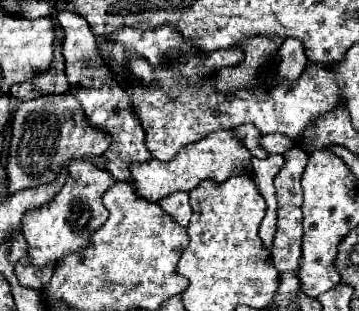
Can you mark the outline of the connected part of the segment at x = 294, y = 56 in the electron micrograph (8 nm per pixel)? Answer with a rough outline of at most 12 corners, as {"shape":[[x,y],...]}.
{"shape":[[285,39],[277,73],[297,79],[307,65],[303,43]]}

